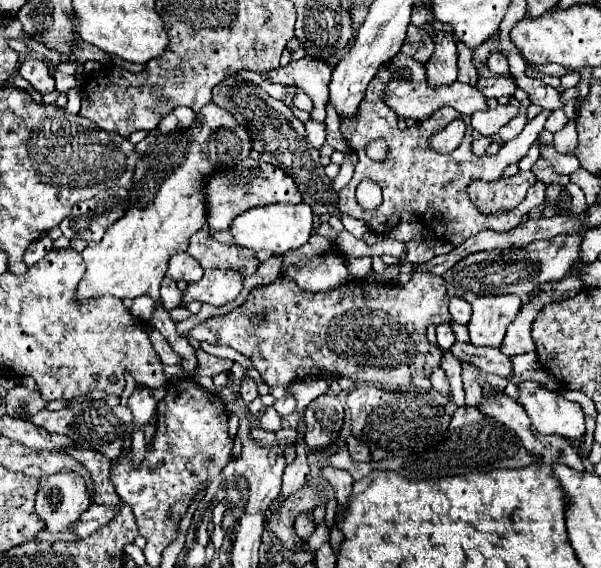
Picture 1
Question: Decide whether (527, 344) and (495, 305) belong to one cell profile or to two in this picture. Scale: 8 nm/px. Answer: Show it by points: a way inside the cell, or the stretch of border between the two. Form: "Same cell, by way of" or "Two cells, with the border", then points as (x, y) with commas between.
Two cells, with the border (501, 347), (508, 326), (516, 319), (516, 316), (520, 313), (520, 308), (525, 304)

